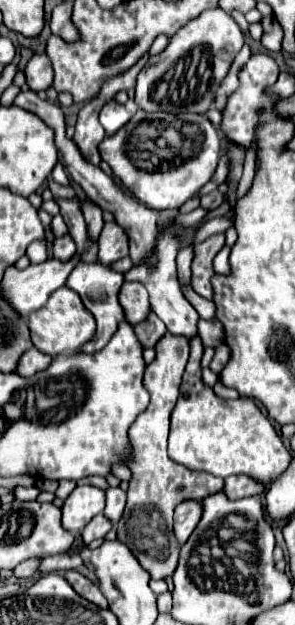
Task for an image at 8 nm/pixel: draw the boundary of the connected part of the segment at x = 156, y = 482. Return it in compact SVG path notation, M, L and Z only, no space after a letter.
M165 334L155 346L157 358L145 370L145 386L151 394L147 410L143 410L137 420L131 424L127 436L131 444L131 456L127 468L131 470L127 506L117 522L117 538L135 554L139 564L147 568L151 578L163 578L161 568L167 568L167 576L173 576L179 560L179 548L173 534L173 510L185 500L201 500L223 492L223 478L215 478L207 472L193 472L185 466L179 466L167 456L167 436L169 436L169 418L179 396L179 384L189 360L189 342L187 338L175 338Z

